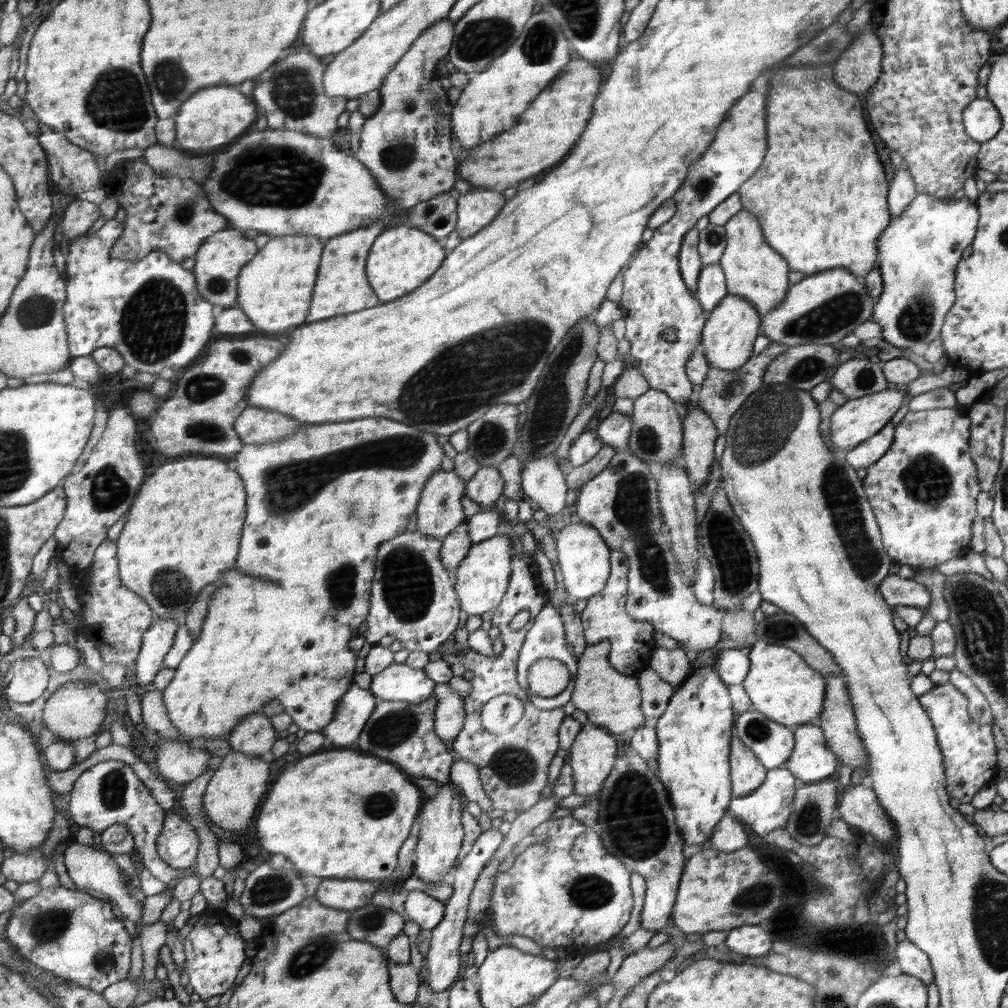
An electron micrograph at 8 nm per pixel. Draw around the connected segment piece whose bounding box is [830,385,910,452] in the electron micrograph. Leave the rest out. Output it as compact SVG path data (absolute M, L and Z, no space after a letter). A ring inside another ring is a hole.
M890 385L887 389L848 400L839 406L832 414L830 423L834 448L848 452L851 448L858 447L864 440L870 439L871 436L883 430L883 427L891 422L894 414L902 408L902 404L907 403L910 399L905 389L905 386Z

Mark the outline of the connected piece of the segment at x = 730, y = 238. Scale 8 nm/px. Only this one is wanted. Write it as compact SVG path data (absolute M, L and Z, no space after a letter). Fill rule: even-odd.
M742 209L727 220L724 228L727 246L718 263L723 268L729 294L744 297L744 300L755 304L760 315L773 311L786 299L790 290L788 282L791 267L787 259L766 241L757 216L747 210Z

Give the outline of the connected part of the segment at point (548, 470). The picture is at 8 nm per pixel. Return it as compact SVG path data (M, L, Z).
M551 456L534 457L523 464L521 488L534 509L560 514L566 505L566 474Z

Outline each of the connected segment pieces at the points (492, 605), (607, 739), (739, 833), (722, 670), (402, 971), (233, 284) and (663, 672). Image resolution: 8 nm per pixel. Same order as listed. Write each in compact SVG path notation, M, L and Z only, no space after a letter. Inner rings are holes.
M499 533L490 539L482 540L468 550L466 559L460 562L455 570L456 592L459 594L461 607L468 616L481 616L488 611L494 612L502 602L512 572L510 567L512 556L512 542L506 533Z
M587 721L581 725L580 732L576 735L572 746L568 749L570 755L569 766L573 772L575 792L583 797L591 797L603 788L608 775L611 774L616 764L616 752L618 746L610 731L602 730L602 727Z
M728 812L713 831L711 844L708 848L732 852L747 845L748 835L744 831L744 825Z
M725 645L716 654L715 669L726 684L741 684L750 668L749 649Z
M388 959L388 969L390 972L390 989L396 1002L414 1003L420 987L418 972L415 968L410 963L396 964L396 962Z
M230 228L211 236L196 256L197 261L194 267L203 297L225 308L238 305L241 272L244 270L244 265L252 260L254 254L258 252L258 246L254 244L254 238L248 240L248 238L244 238L246 233L238 232L238 230Z
M659 646L656 647L655 655L650 660L650 666L659 677L675 686L680 686L687 679L692 672L692 665L684 649L668 650Z

